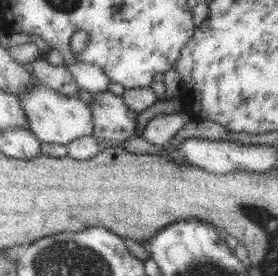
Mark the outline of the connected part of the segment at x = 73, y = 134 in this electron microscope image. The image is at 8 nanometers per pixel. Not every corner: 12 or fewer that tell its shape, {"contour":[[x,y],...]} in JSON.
{"contour":[[33,85],[20,98],[27,128],[65,145],[92,133],[89,105]]}

